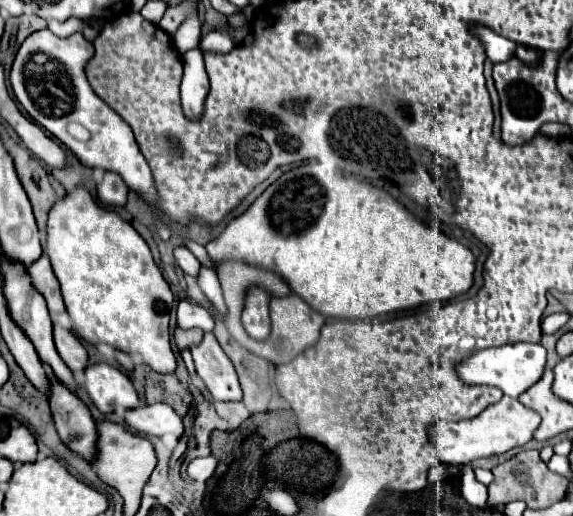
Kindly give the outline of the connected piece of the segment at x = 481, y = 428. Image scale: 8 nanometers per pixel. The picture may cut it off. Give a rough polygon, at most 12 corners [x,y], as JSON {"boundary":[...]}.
{"boundary":[[503,396],[479,416],[439,420],[441,462],[473,462],[527,444],[539,416]]}

